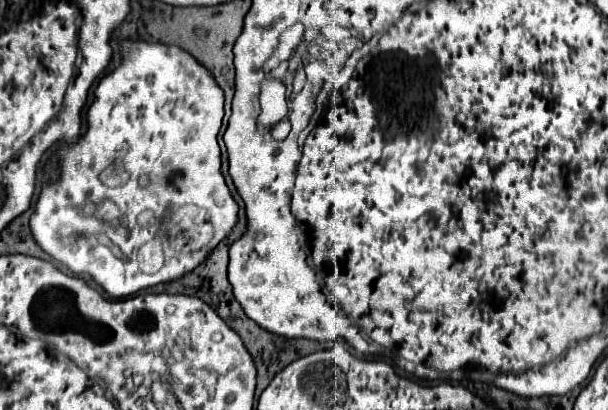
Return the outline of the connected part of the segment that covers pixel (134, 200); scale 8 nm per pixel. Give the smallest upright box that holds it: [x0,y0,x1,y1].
[29,40,237,298]

